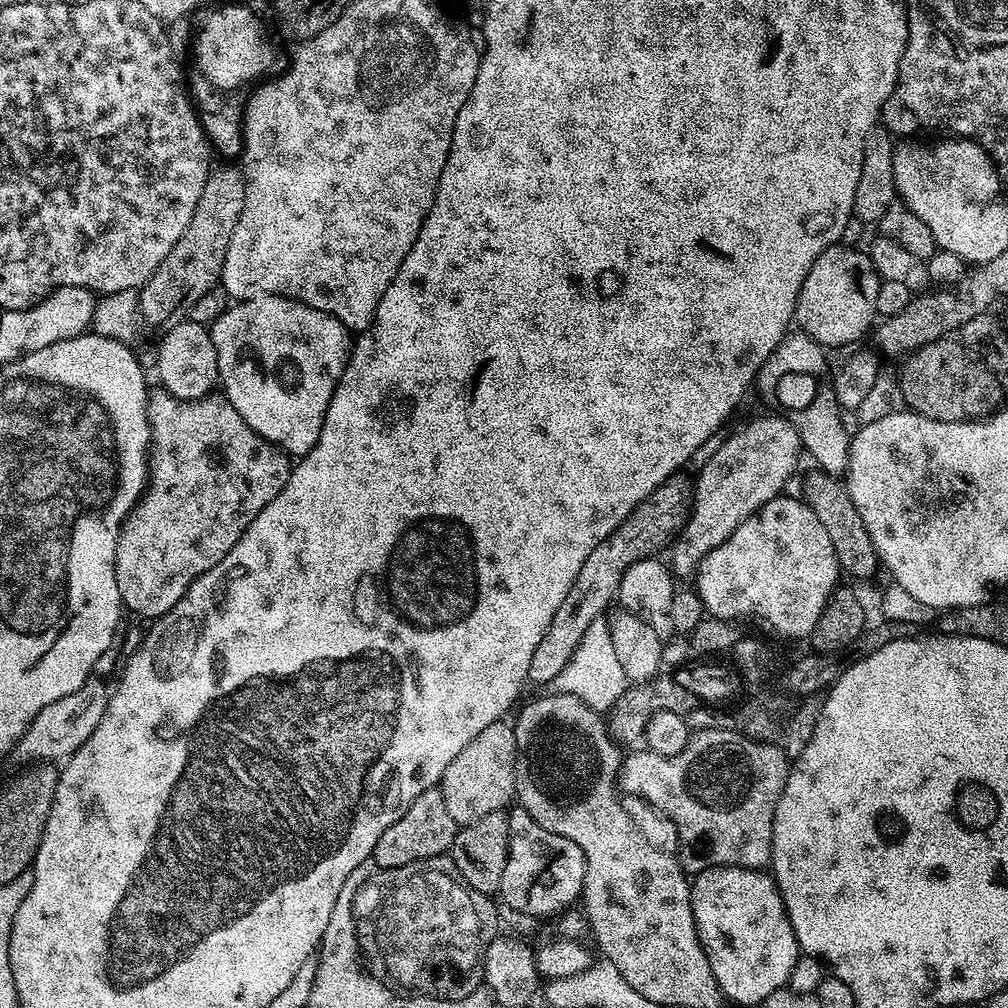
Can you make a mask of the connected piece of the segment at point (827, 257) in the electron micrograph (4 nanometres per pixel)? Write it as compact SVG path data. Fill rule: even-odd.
M843 243L833 244L810 266L810 274L806 274L806 282L802 282L802 290L798 294L796 303L795 323L799 331L804 332L810 338L823 344L825 349L840 348L843 344L852 344L860 340L873 327L872 320L877 319L876 303L878 302L878 286L881 277L878 275L875 266L867 251L856 248L844 248Z

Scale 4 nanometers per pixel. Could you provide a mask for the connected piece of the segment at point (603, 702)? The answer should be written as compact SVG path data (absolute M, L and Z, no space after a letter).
M605 617L594 619L586 628L567 665L554 678L556 692L577 697L584 704L599 712L606 712L628 687L625 670L619 665L618 654L610 639L609 624Z

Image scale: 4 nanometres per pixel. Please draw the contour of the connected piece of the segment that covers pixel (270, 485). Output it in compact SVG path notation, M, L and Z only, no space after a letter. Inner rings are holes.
M153 391L148 398L148 426L151 439L150 455L146 460L146 487L140 499L132 507L131 514L126 517L124 525L120 528L120 537L116 547L116 581L121 605L127 611L129 608L130 611L137 612L140 616L155 618L169 612L184 597L188 587L199 576L206 574L206 570L218 566L218 562L222 562L222 558L226 558L226 554L232 549L234 542L238 542L238 538L242 538L242 534L248 529L250 522L254 522L254 518L258 518L261 510L270 502L274 502L274 498L278 498L278 494L284 489L290 478L293 465L290 463L289 457L275 444L271 444L266 438L262 438L262 434L258 434L254 430L250 430L250 426L246 426L242 414L238 414L238 410L234 410L228 397L223 394L209 394L198 400L180 400L168 391Z

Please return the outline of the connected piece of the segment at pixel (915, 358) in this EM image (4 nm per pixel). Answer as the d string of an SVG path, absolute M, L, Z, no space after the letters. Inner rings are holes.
M945 338L924 344L904 362L904 369L898 372L900 389L905 405L919 416L942 422L976 422L991 417L1001 407L1001 377L981 364L959 339Z

